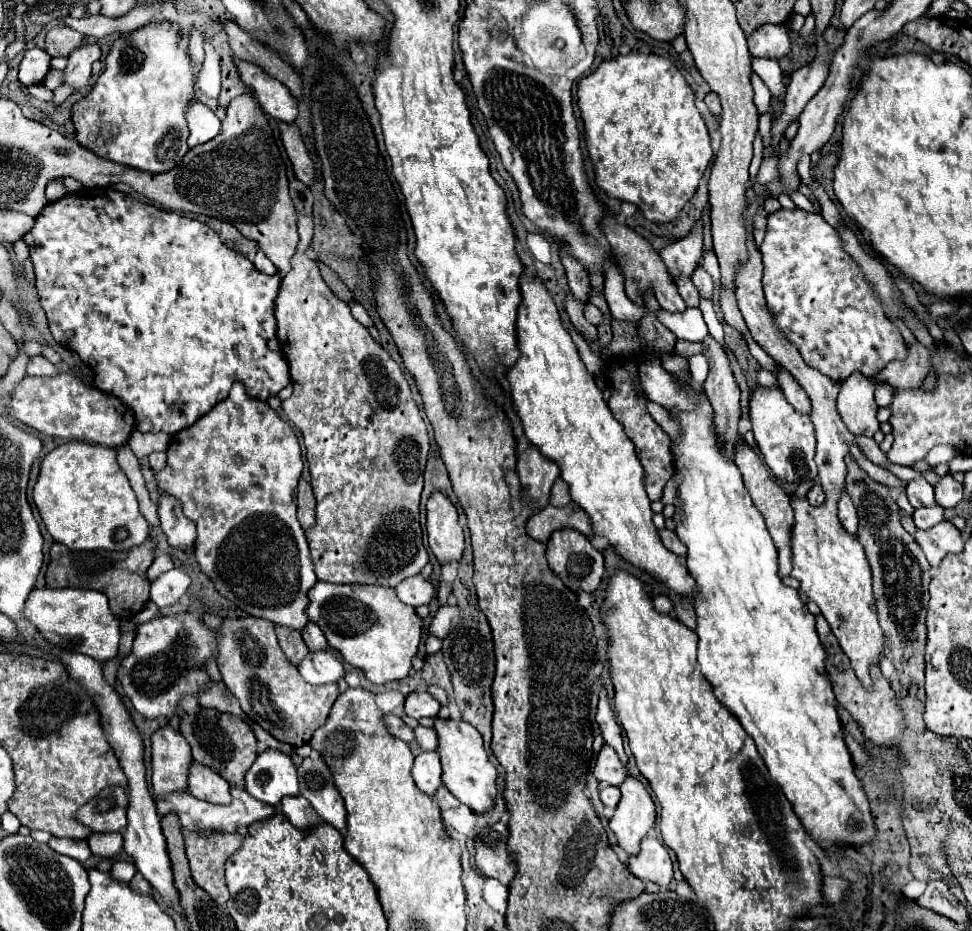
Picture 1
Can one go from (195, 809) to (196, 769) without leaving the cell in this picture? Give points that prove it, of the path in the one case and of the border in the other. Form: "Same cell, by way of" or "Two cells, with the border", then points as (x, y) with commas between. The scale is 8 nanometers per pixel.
Two cells, with the border (188, 791), (199, 800), (204, 800), (205, 802), (210, 802), (214, 805), (224, 806), (229, 805), (232, 802), (231, 791), (233, 786)

